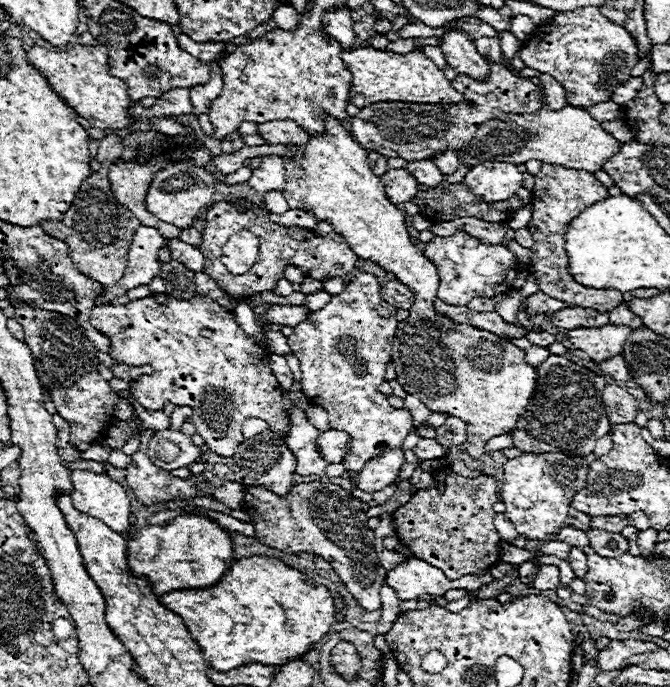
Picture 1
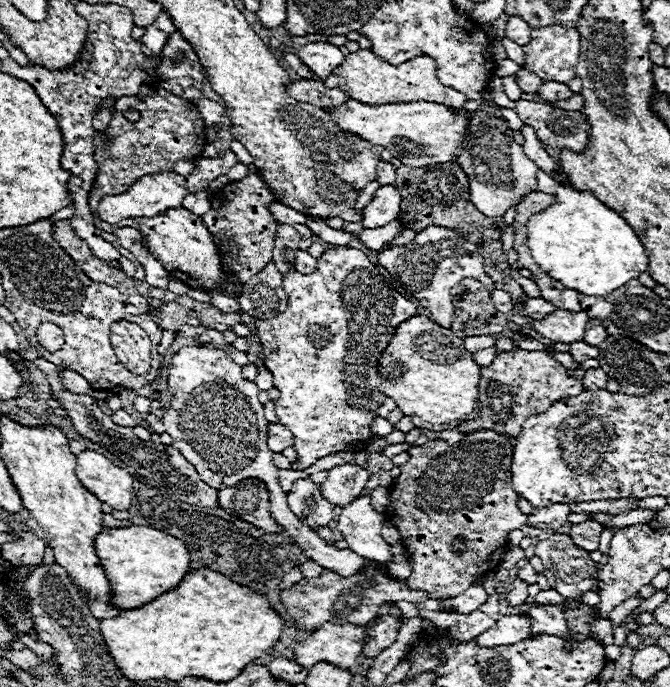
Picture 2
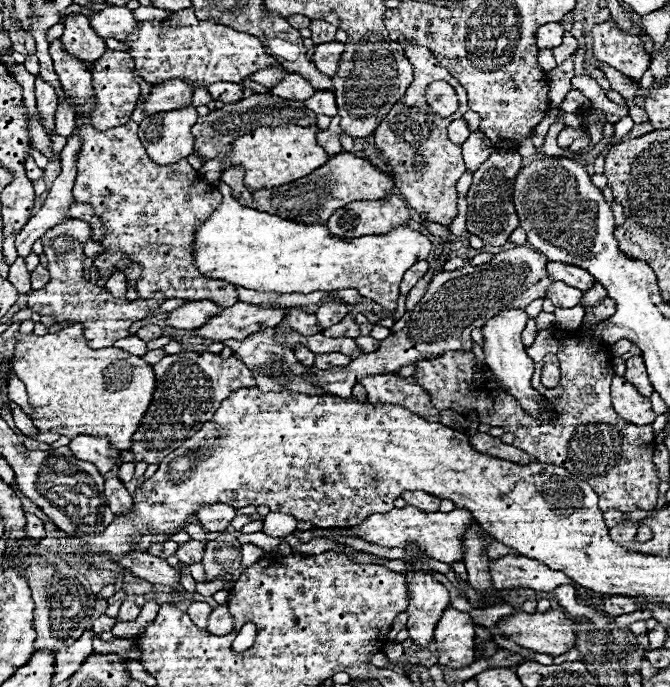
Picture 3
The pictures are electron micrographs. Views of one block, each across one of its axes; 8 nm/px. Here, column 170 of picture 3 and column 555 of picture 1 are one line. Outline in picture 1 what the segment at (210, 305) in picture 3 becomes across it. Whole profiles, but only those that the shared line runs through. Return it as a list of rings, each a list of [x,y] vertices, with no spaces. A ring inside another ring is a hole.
[[[564,308],[552,314],[552,324],[564,330],[578,328],[578,326],[594,328],[594,326],[608,324],[608,314],[600,314],[590,308]]]

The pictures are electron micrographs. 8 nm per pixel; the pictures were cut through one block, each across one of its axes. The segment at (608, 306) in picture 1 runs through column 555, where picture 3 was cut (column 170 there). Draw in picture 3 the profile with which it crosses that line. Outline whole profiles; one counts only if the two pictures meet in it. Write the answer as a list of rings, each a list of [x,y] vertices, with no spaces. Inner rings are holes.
[[[60,38],[50,42],[50,56],[56,74],[60,76],[60,84],[72,98],[74,108],[84,110],[86,122],[80,128],[82,150],[76,162],[78,176],[74,198],[76,202],[92,204],[94,212],[106,226],[106,236],[102,240],[106,252],[92,258],[100,276],[110,276],[116,268],[124,270],[128,264],[142,264],[144,270],[136,282],[140,298],[150,298],[152,292],[160,290],[166,298],[184,298],[190,302],[212,300],[224,308],[236,304],[238,294],[234,284],[208,278],[194,266],[194,234],[200,222],[204,222],[204,218],[208,218],[222,202],[222,194],[214,186],[208,186],[188,160],[180,160],[172,166],[156,166],[140,144],[136,122],[126,122],[118,126],[118,130],[94,130],[88,122],[94,106],[90,72],[62,46]],[[124,256],[132,258],[124,260]]]

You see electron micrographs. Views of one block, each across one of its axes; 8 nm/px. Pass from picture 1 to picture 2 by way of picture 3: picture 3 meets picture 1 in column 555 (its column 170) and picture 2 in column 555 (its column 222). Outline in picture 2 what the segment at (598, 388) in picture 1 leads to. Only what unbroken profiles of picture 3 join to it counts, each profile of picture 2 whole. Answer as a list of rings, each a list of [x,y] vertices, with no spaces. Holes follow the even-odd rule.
[[[510,350],[510,352],[498,352],[494,362],[480,370],[478,390],[480,390],[478,400],[482,406],[482,414],[470,422],[462,422],[458,430],[468,434],[480,428],[490,428],[500,434],[516,438],[528,416],[548,410],[556,400],[580,394],[582,384],[580,380],[572,378],[568,370],[546,352]]]

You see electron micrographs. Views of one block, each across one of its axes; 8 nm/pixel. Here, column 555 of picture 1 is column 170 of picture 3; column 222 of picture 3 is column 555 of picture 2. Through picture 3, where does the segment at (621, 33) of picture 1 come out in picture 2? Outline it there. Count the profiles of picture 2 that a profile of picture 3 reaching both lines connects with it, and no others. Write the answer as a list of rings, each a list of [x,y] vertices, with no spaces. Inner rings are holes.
[[[546,26],[532,30],[530,44],[522,46],[526,52],[526,70],[538,74],[544,82],[568,82],[576,76],[576,64],[580,56],[580,32],[576,28],[564,28],[564,26]]]

